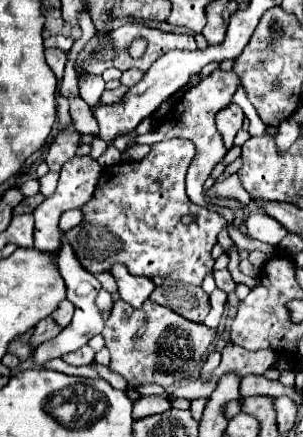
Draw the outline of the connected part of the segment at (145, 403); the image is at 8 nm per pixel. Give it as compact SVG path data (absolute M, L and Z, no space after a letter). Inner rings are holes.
M141 397L135 405L133 405L133 419L143 419L149 415L157 415L171 409L171 403L167 397Z

